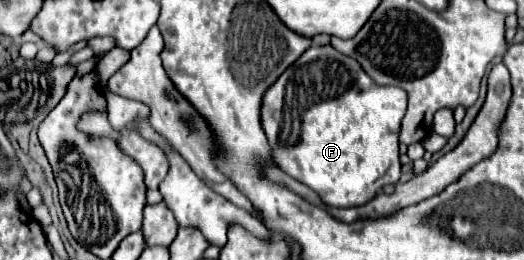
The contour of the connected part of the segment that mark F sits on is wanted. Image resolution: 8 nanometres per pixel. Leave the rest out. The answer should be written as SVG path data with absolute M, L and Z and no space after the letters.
M331 44L311 46L287 68L279 80L265 92L261 106L263 130L275 154L275 162L291 178L311 184L311 190L333 208L361 206L383 186L397 184L399 164L399 128L407 110L407 92L397 86L379 86L359 68L357 60L335 52Z

